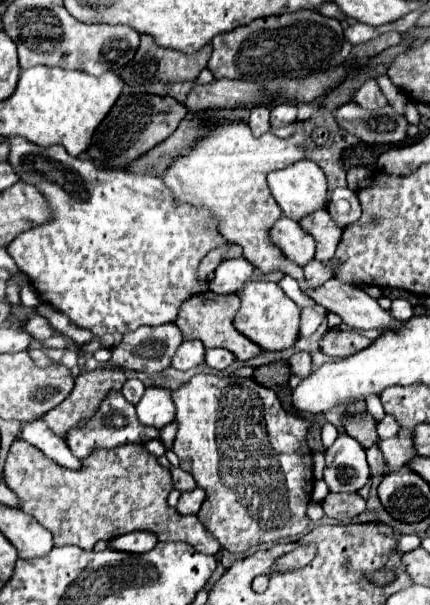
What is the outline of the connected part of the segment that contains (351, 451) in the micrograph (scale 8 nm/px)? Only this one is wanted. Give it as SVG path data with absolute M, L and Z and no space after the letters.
M339 434L327 448L325 482L331 492L357 492L369 480L365 448L347 434Z

